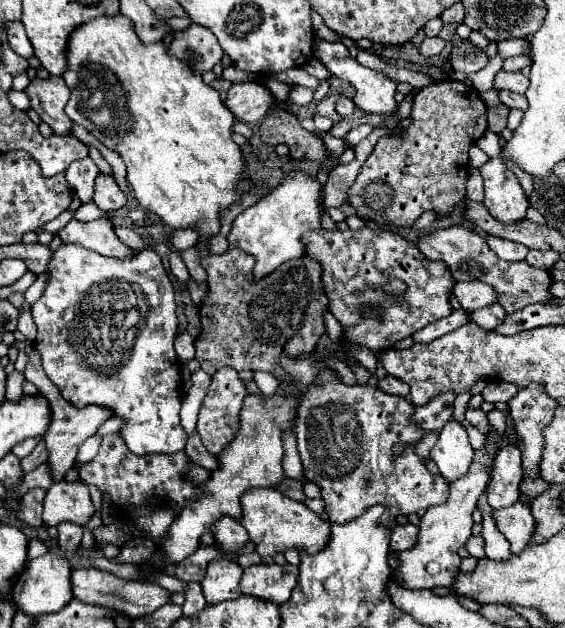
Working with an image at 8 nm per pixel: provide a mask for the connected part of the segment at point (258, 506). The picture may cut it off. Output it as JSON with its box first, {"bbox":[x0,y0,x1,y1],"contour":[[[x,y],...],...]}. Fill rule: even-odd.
{"bbox":[242,489,330,557],"contour":[[[252,489],[242,495],[242,525],[256,543],[256,553],[260,557],[274,557],[288,549],[314,555],[322,551],[330,541],[330,523],[322,515],[310,511],[304,503],[284,497],[278,489]]]}

